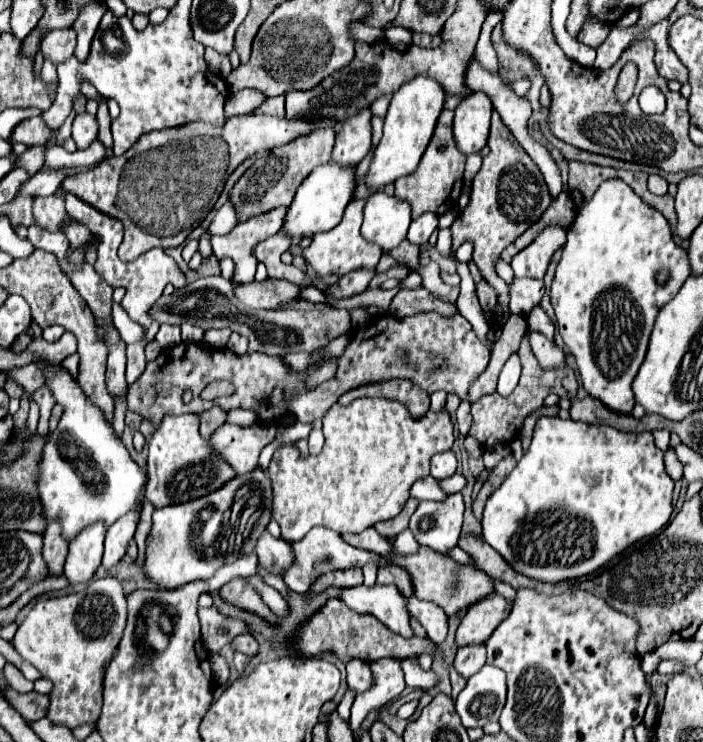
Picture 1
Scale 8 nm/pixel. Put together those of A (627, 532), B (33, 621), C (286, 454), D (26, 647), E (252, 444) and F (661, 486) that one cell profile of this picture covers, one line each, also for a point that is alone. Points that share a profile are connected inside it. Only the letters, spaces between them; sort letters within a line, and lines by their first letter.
A F
B D
C
E

